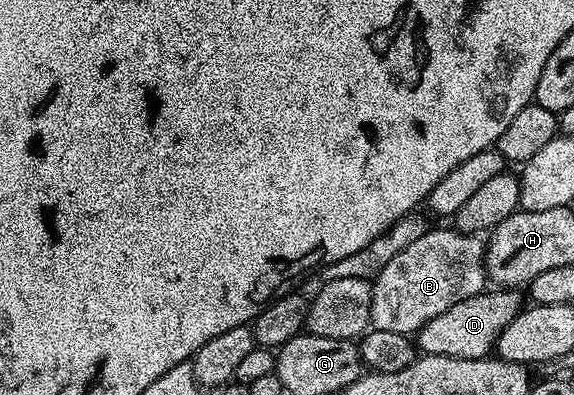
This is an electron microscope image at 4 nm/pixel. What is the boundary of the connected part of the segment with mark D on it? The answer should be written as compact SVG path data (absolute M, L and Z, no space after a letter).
M486 291L471 299L455 303L443 315L435 315L416 334L415 341L420 352L435 357L458 357L459 359L479 359L494 352L499 335L506 329L523 308L520 292Z

